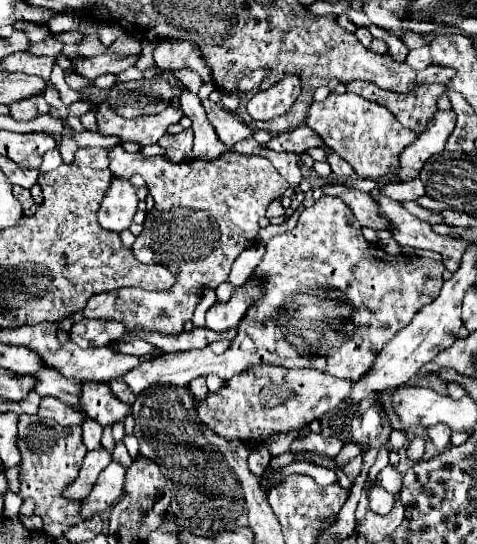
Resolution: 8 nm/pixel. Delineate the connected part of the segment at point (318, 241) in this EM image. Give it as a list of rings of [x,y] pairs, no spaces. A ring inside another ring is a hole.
[[[323,195],[319,201],[315,201],[313,207],[305,209],[299,215],[299,221],[293,231],[277,235],[265,245],[265,257],[253,273],[253,277],[257,279],[267,279],[263,287],[265,297],[251,305],[251,309],[237,327],[237,337],[231,341],[231,347],[225,353],[215,355],[209,347],[185,353],[165,353],[163,357],[145,361],[137,369],[125,373],[123,381],[129,385],[129,389],[133,389],[135,395],[139,395],[151,385],[187,387],[195,377],[207,377],[209,373],[215,373],[223,381],[229,381],[229,377],[257,365],[279,365],[287,369],[313,367],[339,379],[357,381],[363,377],[363,373],[369,371],[369,365],[375,361],[383,345],[403,327],[407,327],[413,315],[423,305],[431,303],[437,297],[443,283],[443,271],[443,261],[433,261],[429,257],[391,257],[379,245],[373,245],[363,237],[361,225],[357,225],[351,209],[341,199]],[[301,283],[309,283],[309,287],[303,291]],[[295,329],[309,329],[305,341],[297,341],[301,337],[295,337]],[[323,329],[327,329],[329,339],[323,337]]]

